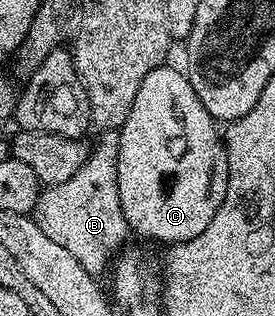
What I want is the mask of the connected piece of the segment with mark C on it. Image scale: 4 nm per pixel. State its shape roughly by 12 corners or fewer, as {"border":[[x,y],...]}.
{"border":[[151,69],[121,140],[130,232],[199,237],[223,205],[218,124],[188,74]]}

